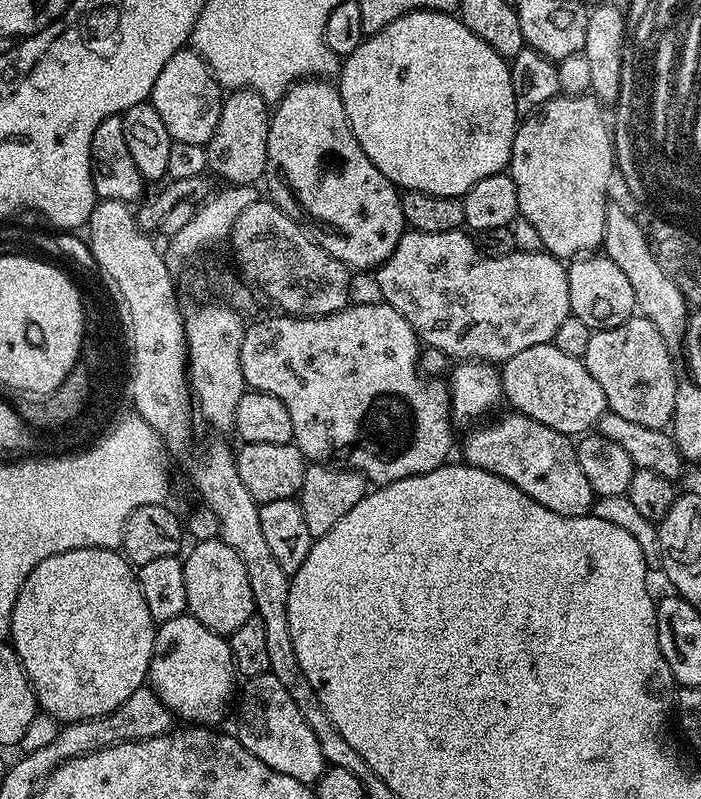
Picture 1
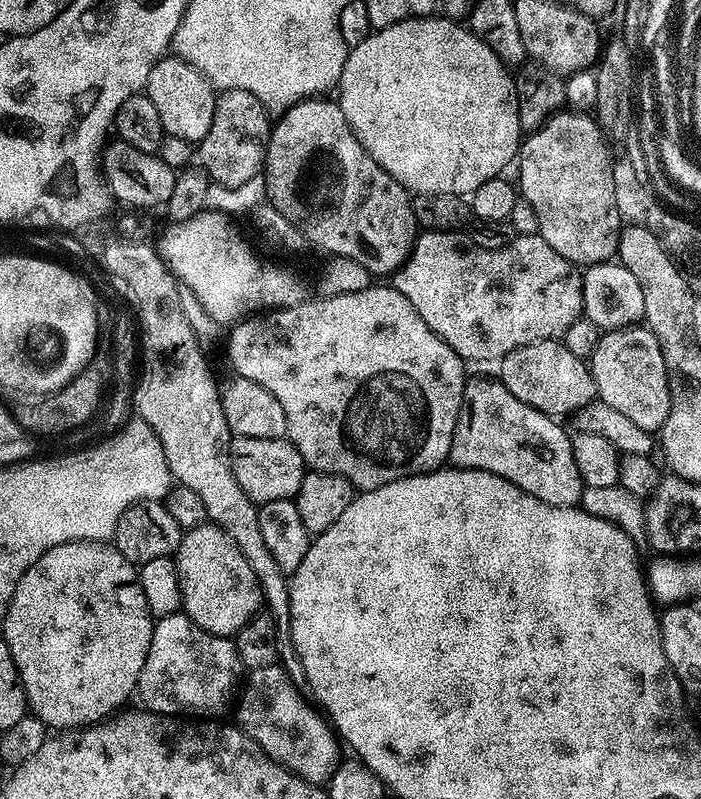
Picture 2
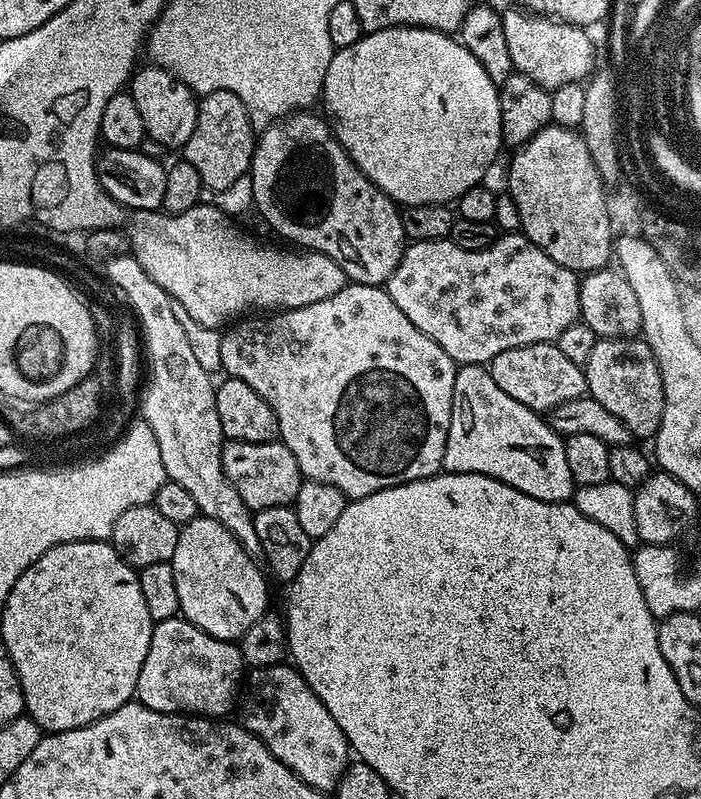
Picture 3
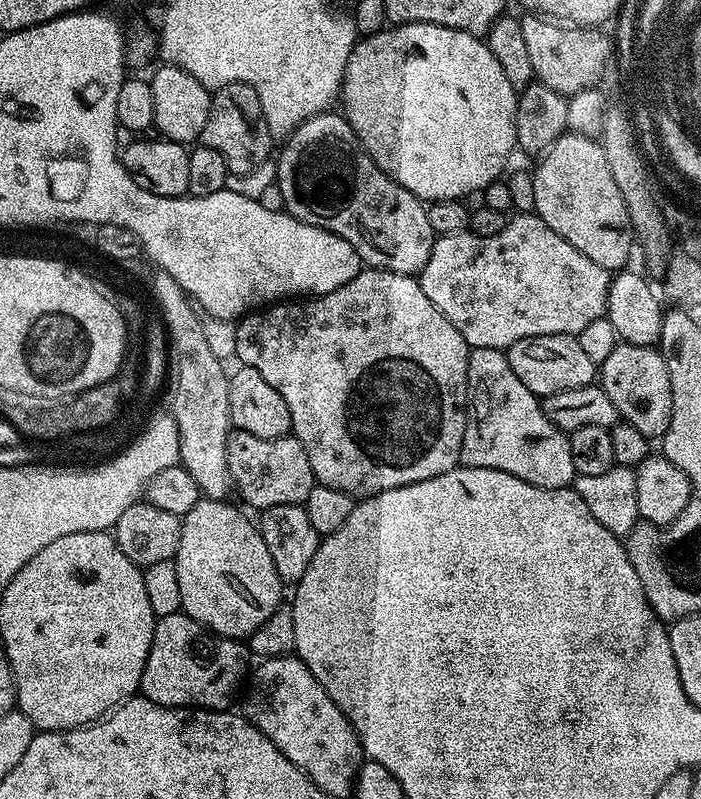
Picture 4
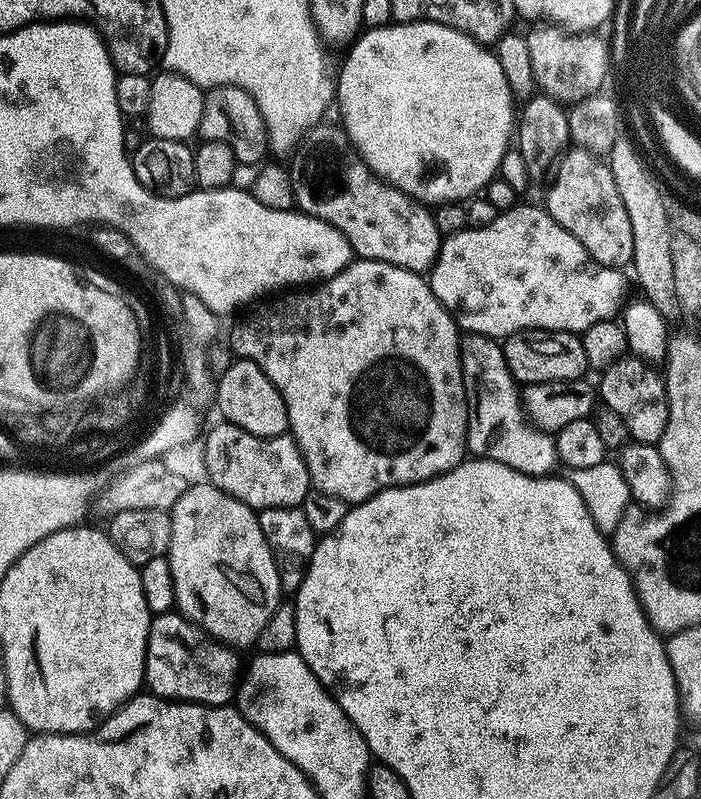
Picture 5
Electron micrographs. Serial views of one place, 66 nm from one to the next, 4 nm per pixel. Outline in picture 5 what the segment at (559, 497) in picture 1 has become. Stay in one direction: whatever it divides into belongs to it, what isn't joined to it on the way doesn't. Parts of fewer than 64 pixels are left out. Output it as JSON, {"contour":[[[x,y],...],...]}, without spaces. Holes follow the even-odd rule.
{"contour":[[[468,334],[460,342],[460,361],[468,395],[467,451],[482,460],[502,462],[502,466],[510,466],[527,476],[555,473],[558,468],[556,441],[529,419],[518,382],[506,366],[503,347],[489,336]]]}

